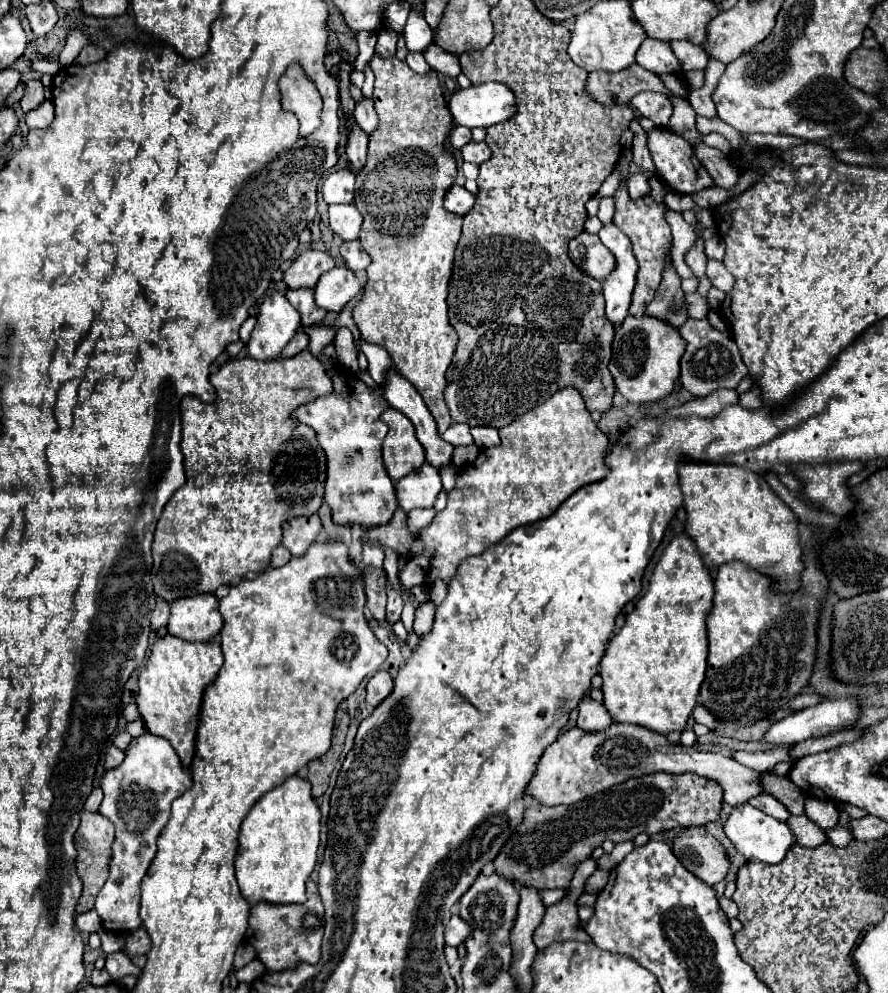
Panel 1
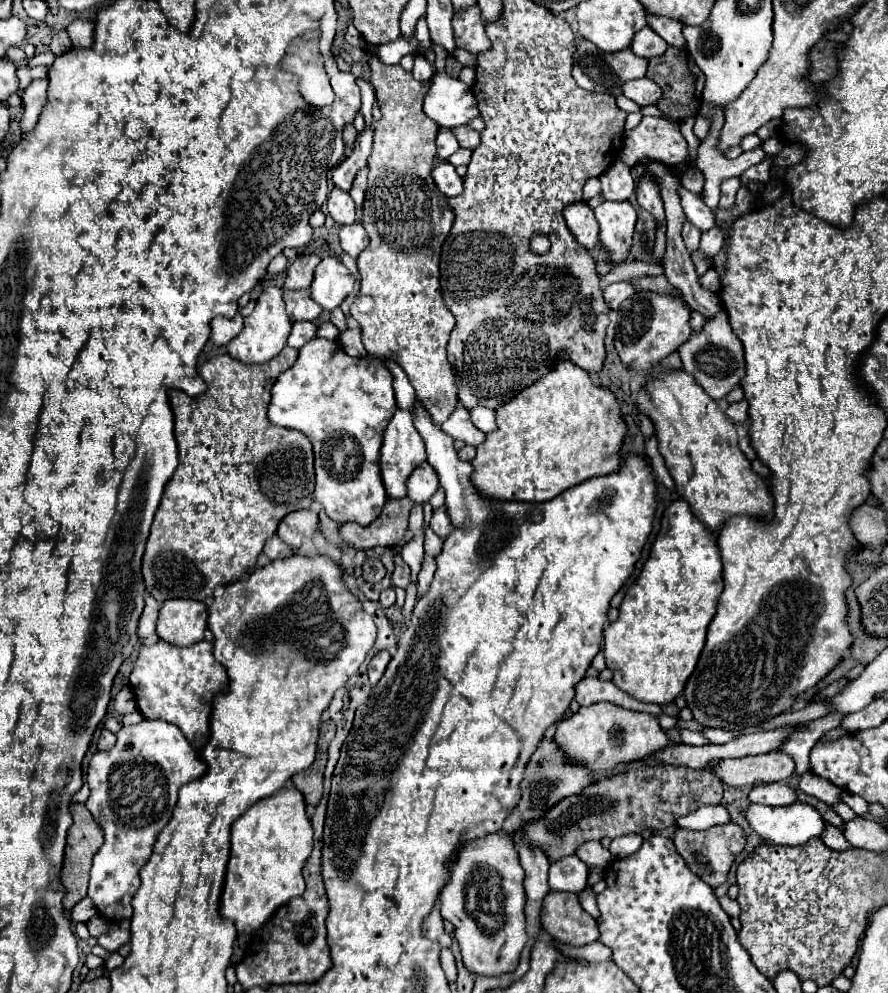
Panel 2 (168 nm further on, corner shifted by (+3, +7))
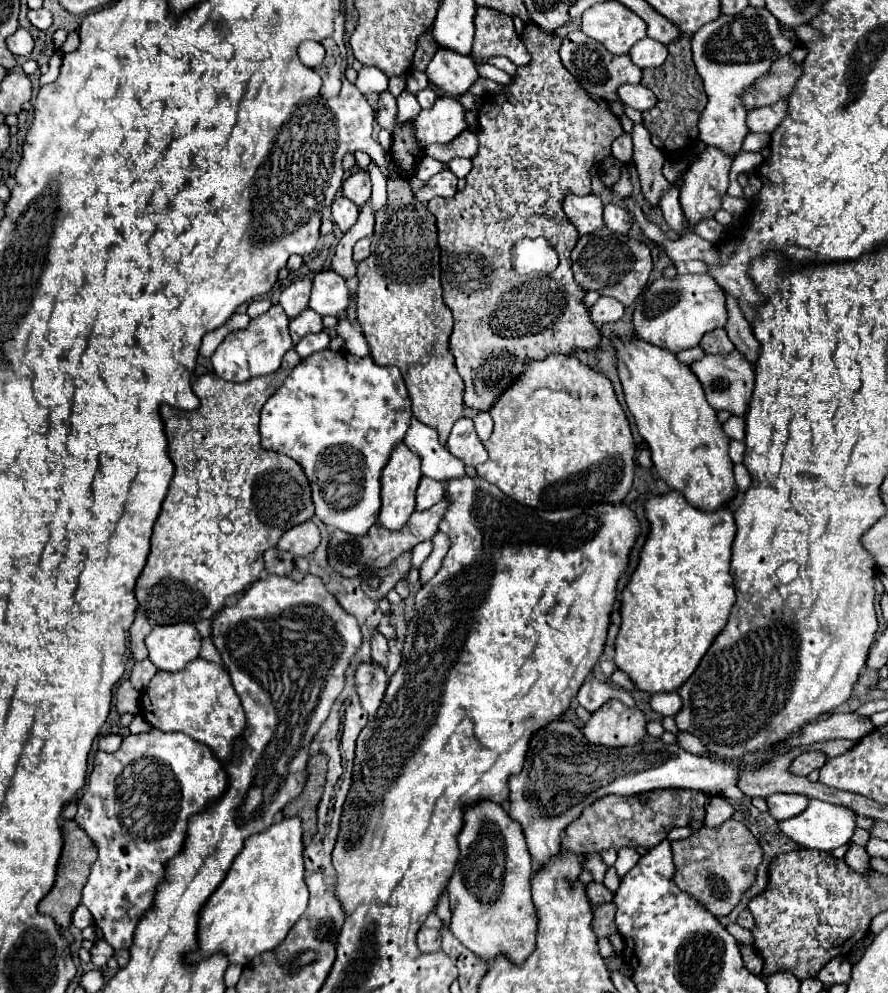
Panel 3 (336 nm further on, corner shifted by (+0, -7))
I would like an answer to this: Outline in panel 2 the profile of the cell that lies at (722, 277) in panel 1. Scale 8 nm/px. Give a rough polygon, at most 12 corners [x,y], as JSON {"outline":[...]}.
{"outline":[[690,222],[684,224],[682,238],[688,252],[700,250],[702,232]]}

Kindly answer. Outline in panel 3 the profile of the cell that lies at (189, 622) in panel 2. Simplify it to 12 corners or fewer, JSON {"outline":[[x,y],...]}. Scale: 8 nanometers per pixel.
{"outline":[[193,624],[155,626],[145,638],[157,670],[177,672],[199,656]]}

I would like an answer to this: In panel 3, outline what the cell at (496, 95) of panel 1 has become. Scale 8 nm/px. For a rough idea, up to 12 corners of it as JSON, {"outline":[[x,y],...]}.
{"outline":[[455,98],[413,120],[419,146],[447,144],[467,128]]}

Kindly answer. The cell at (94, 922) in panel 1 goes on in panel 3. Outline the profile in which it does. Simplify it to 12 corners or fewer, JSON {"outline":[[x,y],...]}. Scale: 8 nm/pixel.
{"outline":[[83,904],[73,912],[73,924],[81,930],[93,924]]}

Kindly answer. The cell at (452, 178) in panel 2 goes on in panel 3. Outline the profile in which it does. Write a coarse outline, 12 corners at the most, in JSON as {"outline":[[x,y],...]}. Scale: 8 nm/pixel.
{"outline":[[451,170],[437,172],[415,192],[421,202],[433,196],[457,194],[457,176]]}

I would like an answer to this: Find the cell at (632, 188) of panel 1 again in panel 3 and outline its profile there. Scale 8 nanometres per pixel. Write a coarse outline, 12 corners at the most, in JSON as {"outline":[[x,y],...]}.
{"outline":[[615,202],[605,204],[607,228],[629,232],[631,216]]}

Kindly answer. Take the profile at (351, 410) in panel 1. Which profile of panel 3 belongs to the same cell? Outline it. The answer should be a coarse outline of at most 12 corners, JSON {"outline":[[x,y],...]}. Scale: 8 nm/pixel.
{"outline":[[323,350],[261,408],[315,516],[363,536],[409,428],[399,368]]}

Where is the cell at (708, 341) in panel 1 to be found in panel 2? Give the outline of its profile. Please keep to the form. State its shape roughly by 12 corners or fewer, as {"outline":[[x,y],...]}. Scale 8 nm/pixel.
{"outline":[[720,310],[678,352],[712,400],[744,378],[744,348]]}

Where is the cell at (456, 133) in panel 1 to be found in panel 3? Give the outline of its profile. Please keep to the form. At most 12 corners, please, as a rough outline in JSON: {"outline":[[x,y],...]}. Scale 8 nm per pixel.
{"outline":[[423,154],[415,162],[415,178],[427,182],[447,168]]}

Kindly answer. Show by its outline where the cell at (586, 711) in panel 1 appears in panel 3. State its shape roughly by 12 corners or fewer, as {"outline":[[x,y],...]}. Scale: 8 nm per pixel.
{"outline":[[587,680],[577,694],[579,704],[589,712],[599,710],[613,698],[635,706],[623,688]]}

